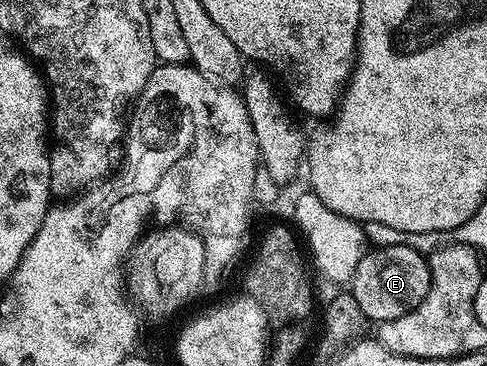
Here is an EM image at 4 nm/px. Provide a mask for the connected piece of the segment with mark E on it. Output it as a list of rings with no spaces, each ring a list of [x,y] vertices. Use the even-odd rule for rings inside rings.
[[[405,242],[398,246],[373,247],[365,251],[362,262],[358,262],[350,291],[358,302],[359,309],[371,322],[385,324],[394,318],[402,318],[402,314],[414,310],[414,306],[426,298],[432,281],[430,266],[425,253],[411,248],[410,244]]]

